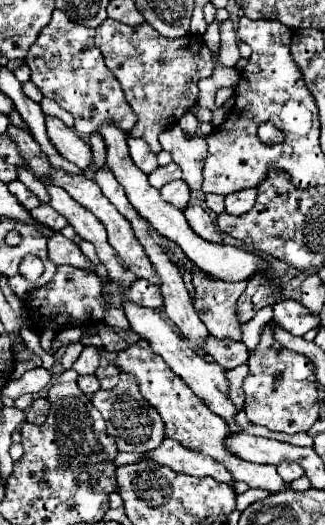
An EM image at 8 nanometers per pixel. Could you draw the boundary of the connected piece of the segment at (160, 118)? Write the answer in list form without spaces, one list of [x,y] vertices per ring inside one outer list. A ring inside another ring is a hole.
[[[105,19],[103,25],[97,27],[95,45],[103,53],[107,69],[119,79],[127,103],[139,117],[131,135],[145,139],[149,147],[159,153],[159,133],[179,123],[179,119],[197,101],[197,81],[213,73],[213,55],[207,49],[203,37],[187,35],[183,39],[167,39],[155,33],[155,29],[151,29],[147,23],[139,27],[127,27],[119,21]]]

